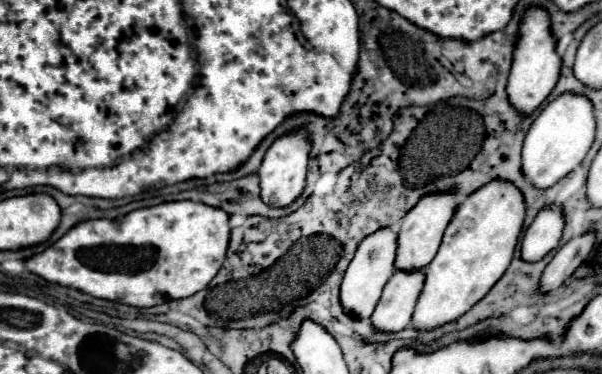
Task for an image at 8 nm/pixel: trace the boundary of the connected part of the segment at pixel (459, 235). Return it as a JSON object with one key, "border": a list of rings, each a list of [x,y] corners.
{"border":[[[493,179],[465,197],[445,229],[441,247],[425,269],[425,287],[413,315],[413,327],[433,329],[455,321],[481,301],[507,271],[525,221],[523,193],[503,179]]]}

